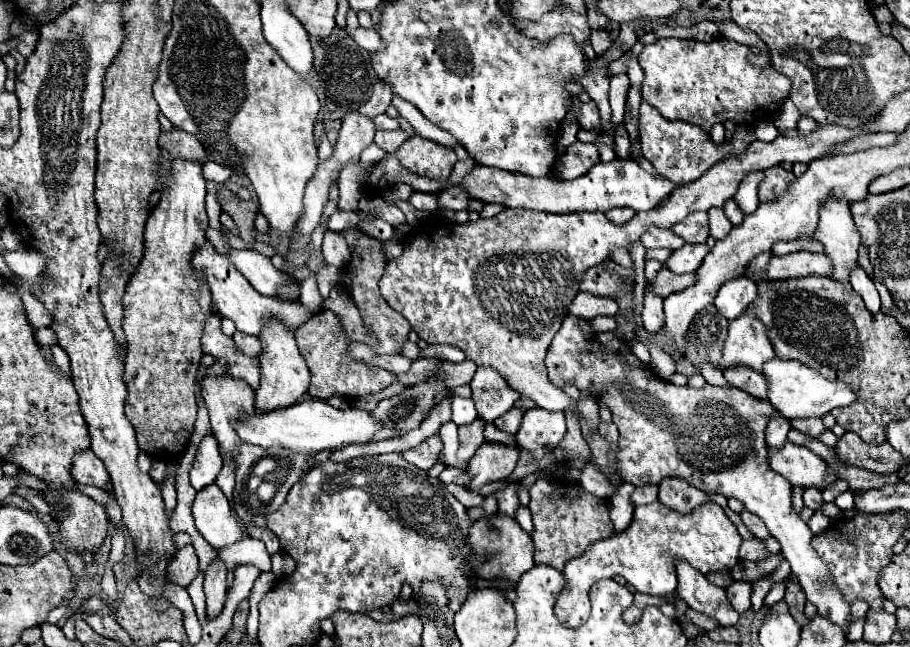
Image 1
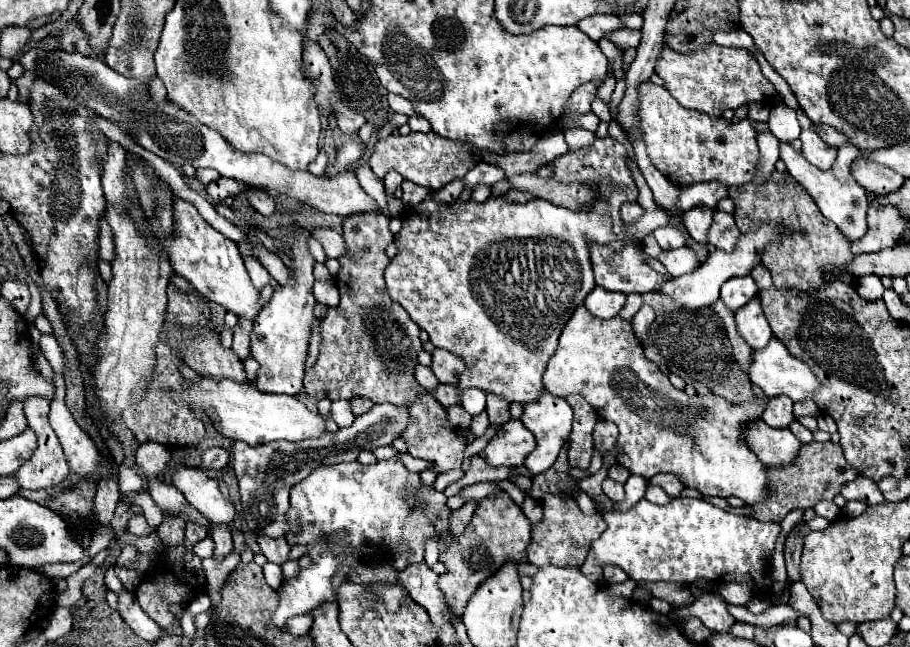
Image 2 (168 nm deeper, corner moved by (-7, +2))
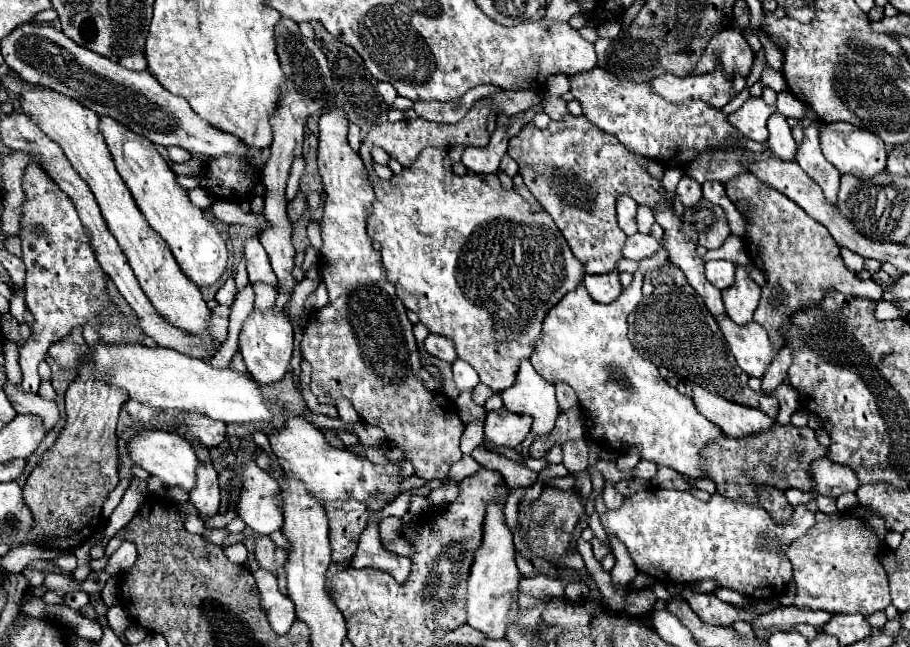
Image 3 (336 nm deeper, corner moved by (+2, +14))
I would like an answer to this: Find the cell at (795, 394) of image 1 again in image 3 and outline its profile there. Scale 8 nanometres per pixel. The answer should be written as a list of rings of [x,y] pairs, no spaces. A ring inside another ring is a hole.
[[[727,316],[719,320],[719,328],[741,370],[747,372],[749,376],[763,378],[767,366],[779,354],[779,348],[771,342],[767,330],[757,322],[739,326]]]

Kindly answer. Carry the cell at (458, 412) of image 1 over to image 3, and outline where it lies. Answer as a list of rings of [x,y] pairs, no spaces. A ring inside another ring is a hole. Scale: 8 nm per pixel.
[[[455,360],[453,362],[453,382],[457,386],[457,390],[473,390],[479,384],[479,376],[475,372],[475,368],[471,368],[467,362],[463,360]]]

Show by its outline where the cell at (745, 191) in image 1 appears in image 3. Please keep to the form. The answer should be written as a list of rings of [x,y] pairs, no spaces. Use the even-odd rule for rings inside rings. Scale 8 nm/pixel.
[[[749,98],[737,112],[729,114],[729,122],[749,140],[767,142],[767,120],[775,110],[761,98]]]

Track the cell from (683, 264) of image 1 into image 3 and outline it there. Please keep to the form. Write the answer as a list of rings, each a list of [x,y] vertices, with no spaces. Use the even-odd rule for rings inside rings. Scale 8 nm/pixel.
[[[635,234],[629,236],[623,246],[623,256],[631,260],[643,260],[661,250],[661,242],[655,240],[651,234]]]

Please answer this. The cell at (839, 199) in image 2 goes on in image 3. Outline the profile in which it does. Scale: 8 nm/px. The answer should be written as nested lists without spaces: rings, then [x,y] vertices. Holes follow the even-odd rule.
[[[773,114],[767,120],[767,128],[769,128],[769,140],[767,140],[767,148],[781,160],[795,160],[795,150],[797,144],[791,136],[791,128],[787,124],[787,120],[781,114]]]

